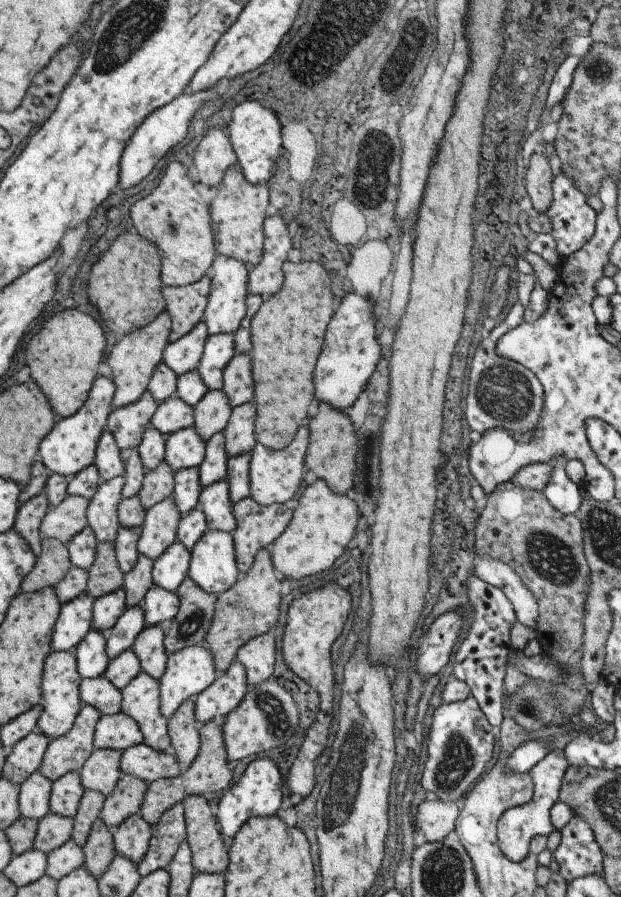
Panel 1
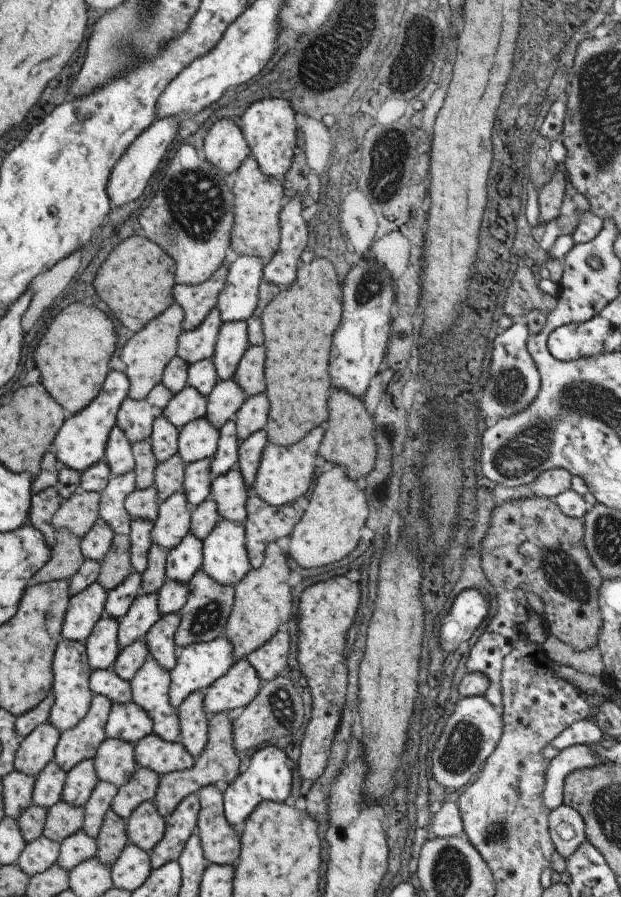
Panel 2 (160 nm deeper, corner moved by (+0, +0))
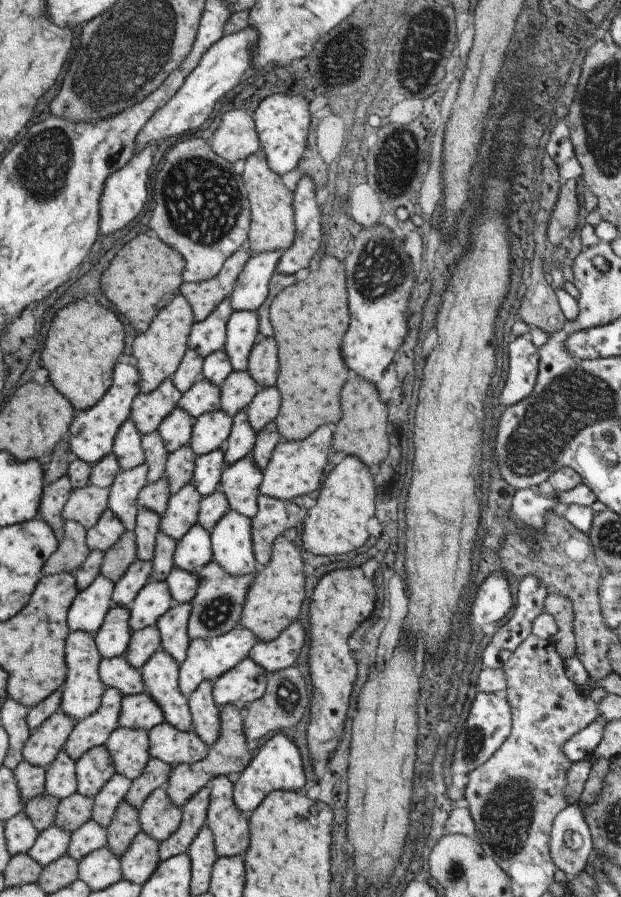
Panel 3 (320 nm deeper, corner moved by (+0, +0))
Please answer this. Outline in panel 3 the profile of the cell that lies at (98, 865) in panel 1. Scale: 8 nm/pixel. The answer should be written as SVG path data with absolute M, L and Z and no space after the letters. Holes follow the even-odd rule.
M121 800L105 830L106 847L113 856L120 858L138 833L137 809Z

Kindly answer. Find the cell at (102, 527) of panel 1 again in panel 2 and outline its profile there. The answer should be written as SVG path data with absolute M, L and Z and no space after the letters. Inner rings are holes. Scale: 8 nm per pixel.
M133 471L121 476L111 476L99 496L97 516L101 518L113 535L129 535L129 514L124 508L124 499L135 489Z

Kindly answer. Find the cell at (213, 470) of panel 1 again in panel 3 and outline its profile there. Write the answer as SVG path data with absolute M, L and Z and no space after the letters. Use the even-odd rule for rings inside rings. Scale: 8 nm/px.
M245 411L237 412L231 418L231 429L222 449L225 466L231 465L251 453L255 434L247 422Z

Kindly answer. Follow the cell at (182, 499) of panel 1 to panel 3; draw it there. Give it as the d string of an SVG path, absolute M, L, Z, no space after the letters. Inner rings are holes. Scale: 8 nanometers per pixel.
M222 449L195 458L195 467L191 474L193 488L202 498L212 494L218 488L221 472L225 468Z

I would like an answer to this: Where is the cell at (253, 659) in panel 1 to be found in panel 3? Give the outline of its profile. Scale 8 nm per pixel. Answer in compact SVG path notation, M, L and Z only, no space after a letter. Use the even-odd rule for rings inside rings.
M295 620L274 640L257 641L247 657L266 673L277 672L295 665L303 640L305 640L305 632Z

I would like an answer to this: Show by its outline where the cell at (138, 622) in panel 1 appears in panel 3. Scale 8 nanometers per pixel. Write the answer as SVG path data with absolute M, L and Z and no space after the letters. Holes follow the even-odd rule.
M166 582L146 583L128 607L127 628L129 632L137 632L147 626L155 625L157 618L172 606L173 602Z

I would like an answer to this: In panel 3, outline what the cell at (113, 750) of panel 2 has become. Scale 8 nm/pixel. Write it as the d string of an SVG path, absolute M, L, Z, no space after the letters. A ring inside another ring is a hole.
M117 727L103 746L111 758L114 773L133 781L143 772L145 764L150 760L147 754L148 732L141 728Z

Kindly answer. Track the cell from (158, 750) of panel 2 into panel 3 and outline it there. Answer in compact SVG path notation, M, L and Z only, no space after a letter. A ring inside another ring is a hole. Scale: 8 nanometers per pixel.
M164 721L148 731L149 758L161 760L167 766L195 763L202 760L207 752L208 747L192 729L179 732Z

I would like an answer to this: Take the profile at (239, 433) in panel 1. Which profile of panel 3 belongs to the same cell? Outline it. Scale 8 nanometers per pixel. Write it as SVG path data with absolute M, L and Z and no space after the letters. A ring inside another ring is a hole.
M275 386L260 389L251 398L251 402L244 411L253 432L257 433L265 424L274 421L277 410L279 410L279 400L281 398L279 398L279 392Z

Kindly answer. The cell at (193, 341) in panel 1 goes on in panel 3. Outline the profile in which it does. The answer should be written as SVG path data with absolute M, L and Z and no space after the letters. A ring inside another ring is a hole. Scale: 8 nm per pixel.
M229 297L223 298L203 321L194 322L187 336L187 348L201 358L222 349L225 343L225 324L231 316Z

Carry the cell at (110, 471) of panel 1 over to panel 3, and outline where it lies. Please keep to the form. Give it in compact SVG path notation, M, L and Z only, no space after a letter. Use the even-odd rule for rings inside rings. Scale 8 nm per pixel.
M126 419L113 438L111 454L119 464L120 471L135 468L143 463L140 434L131 420Z

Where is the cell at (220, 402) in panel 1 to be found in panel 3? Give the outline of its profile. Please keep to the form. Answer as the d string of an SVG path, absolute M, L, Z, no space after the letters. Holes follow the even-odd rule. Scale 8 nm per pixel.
M246 370L243 372L231 372L219 384L219 410L225 416L233 417L251 402L251 398L259 391L255 382Z

